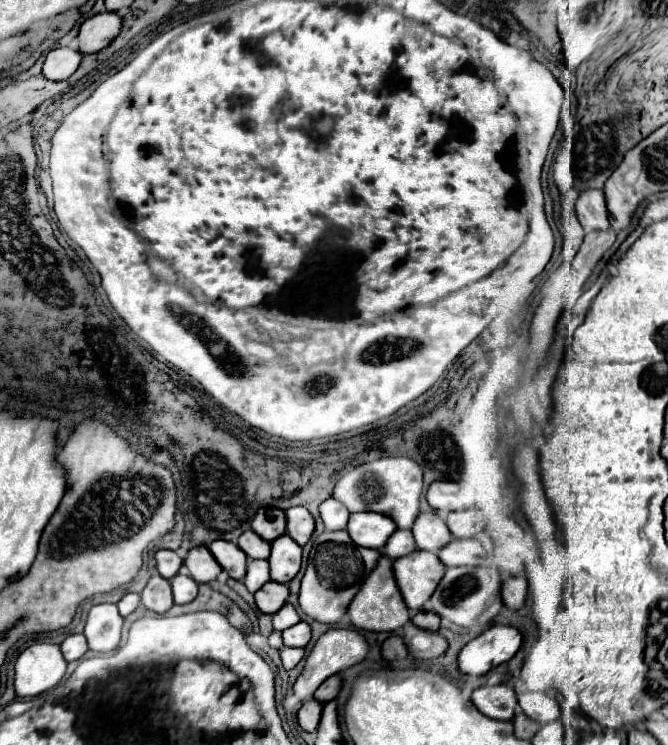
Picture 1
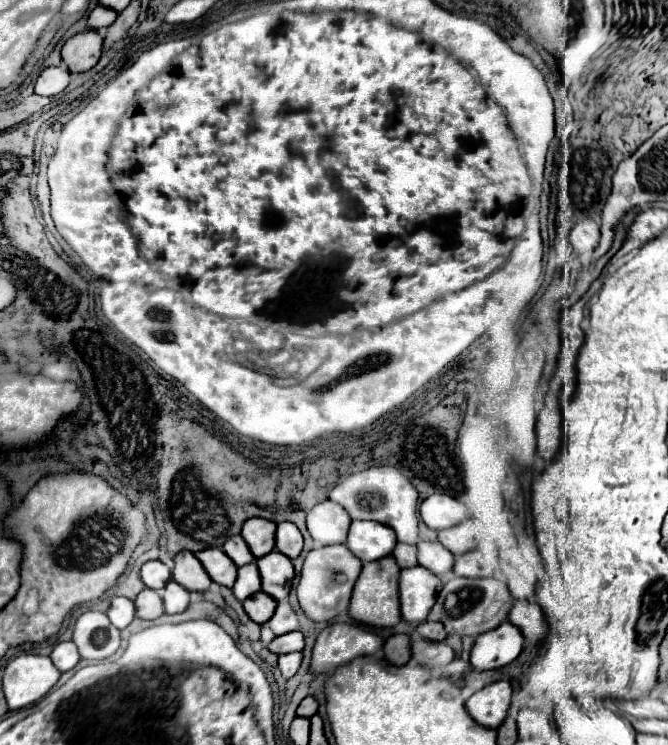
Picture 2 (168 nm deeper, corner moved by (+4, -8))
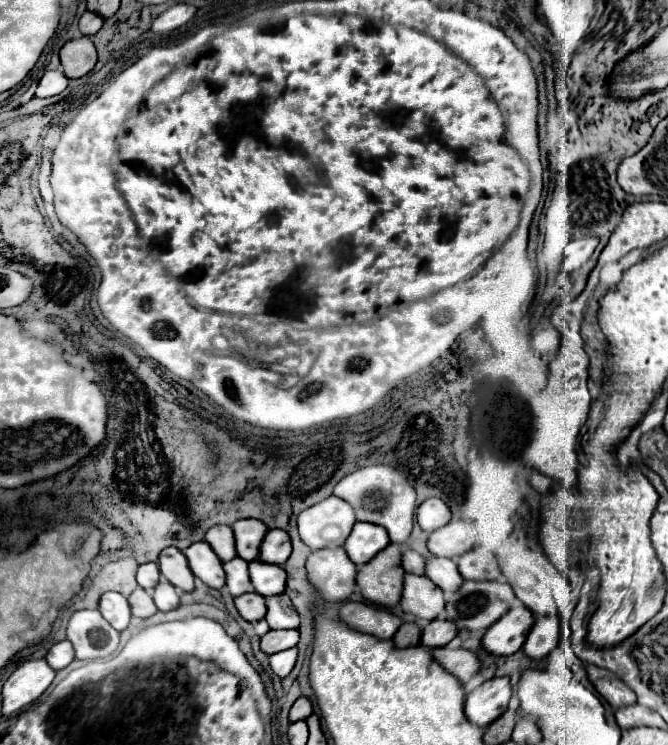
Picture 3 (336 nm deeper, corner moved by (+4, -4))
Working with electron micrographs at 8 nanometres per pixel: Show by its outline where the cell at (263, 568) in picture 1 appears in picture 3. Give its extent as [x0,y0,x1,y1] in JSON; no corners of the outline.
[223,558,251,596]

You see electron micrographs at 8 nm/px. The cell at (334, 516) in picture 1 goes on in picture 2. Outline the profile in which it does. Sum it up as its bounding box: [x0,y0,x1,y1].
[307,500,351,548]

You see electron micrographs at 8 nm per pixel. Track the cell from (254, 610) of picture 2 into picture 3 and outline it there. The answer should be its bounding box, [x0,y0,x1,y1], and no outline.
[235,592,265,622]

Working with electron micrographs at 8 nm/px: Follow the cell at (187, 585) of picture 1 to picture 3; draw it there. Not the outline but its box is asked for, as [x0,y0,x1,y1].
[153,580,179,612]

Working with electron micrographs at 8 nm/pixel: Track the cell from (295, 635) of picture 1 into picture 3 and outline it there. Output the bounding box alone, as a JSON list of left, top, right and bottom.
[261,630,299,654]

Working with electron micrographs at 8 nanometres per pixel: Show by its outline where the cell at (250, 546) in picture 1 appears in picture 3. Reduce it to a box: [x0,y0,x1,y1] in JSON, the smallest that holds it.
[205,526,235,562]

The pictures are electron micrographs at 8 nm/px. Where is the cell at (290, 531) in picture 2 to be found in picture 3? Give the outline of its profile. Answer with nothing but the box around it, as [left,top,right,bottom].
[257,530,291,566]

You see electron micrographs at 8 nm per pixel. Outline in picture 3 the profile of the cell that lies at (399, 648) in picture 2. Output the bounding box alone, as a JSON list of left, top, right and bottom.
[393,622,421,648]

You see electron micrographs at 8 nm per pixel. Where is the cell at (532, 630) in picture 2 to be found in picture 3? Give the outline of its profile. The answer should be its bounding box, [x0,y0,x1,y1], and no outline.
[523,616,559,658]

